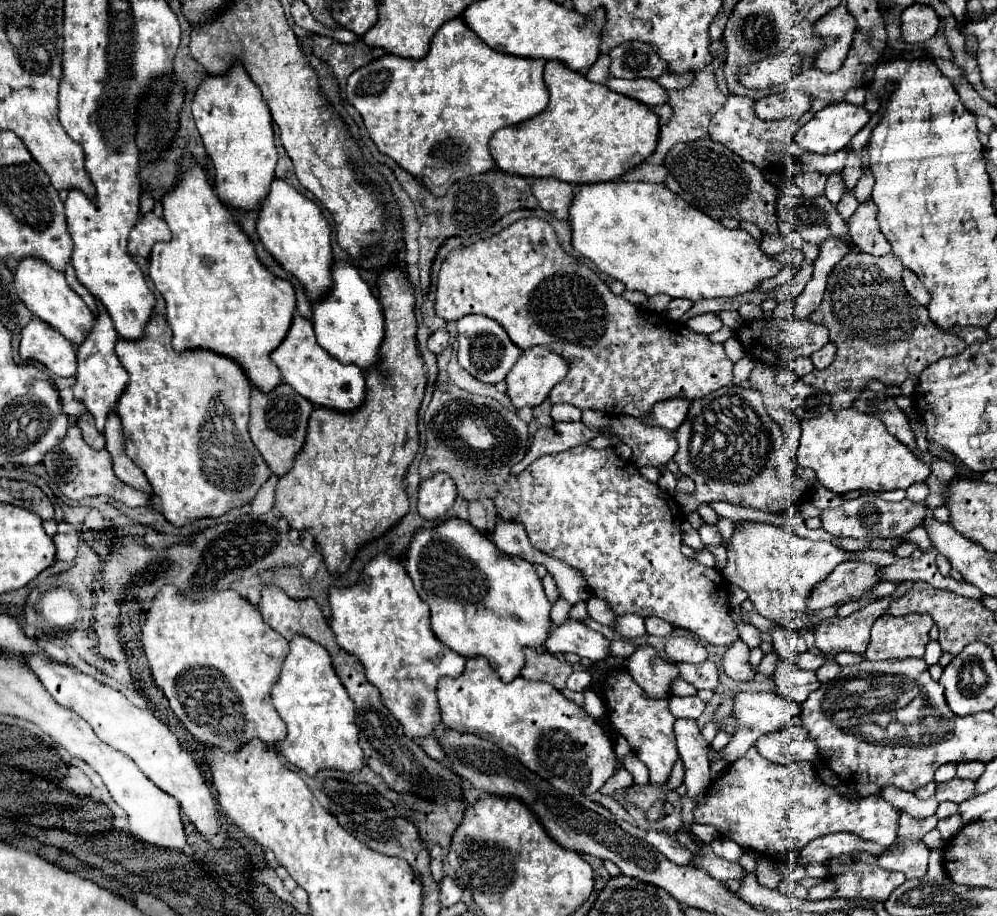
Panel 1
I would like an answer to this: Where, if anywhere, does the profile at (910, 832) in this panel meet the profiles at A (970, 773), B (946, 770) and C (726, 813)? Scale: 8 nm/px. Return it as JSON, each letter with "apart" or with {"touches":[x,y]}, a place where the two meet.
{"A":"apart","B":"apart","C":{"touches":[898,824]}}

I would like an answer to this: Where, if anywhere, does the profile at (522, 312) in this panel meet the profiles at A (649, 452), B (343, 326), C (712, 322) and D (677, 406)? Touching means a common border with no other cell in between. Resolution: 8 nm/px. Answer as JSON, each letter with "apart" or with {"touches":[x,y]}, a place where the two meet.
{"A":{"touches":[626,414]},"B":"apart","C":{"touches":[693,330]},"D":{"touches":[663,400]}}

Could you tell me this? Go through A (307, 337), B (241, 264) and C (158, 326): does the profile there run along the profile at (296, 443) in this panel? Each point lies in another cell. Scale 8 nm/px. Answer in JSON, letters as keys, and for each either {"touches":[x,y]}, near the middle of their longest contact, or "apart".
{"A":{"touches":[298,393]},"B":{"touches":[263,390]},"C":{"touches":[251,438]}}

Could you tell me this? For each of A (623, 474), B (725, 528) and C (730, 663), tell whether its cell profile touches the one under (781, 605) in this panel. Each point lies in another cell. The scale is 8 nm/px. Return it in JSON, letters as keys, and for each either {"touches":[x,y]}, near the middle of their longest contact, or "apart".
{"A":{"touches":[724,577]},"B":{"touches":[730,535]},"C":"apart"}

